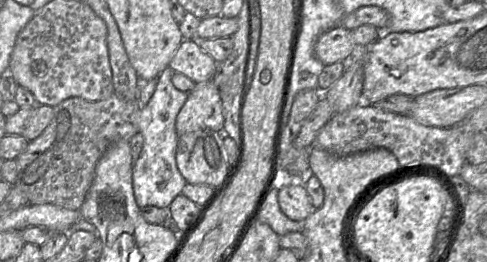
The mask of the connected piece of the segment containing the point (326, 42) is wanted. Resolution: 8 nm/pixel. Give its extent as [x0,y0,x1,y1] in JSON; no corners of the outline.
[314,25,356,65]

